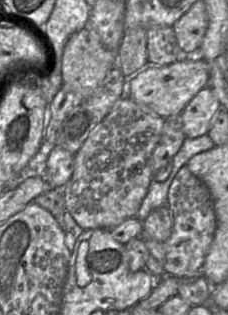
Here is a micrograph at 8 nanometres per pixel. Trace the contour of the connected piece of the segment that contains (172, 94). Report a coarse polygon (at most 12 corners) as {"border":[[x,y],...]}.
{"border":[[204,60],[147,65],[124,96],[166,119],[209,86]]}

